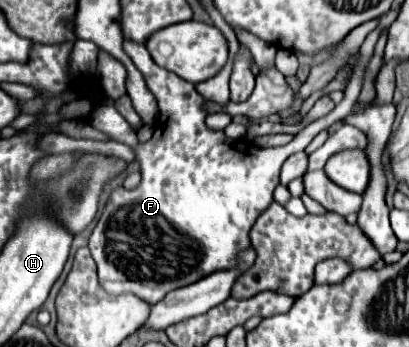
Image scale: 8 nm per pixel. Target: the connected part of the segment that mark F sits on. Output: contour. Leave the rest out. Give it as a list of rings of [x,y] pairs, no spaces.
[[[374,29],[362,43],[362,59],[352,75],[352,81],[348,83],[348,87],[344,91],[342,103],[338,103],[334,107],[334,111],[328,113],[326,117],[304,127],[298,135],[294,135],[294,139],[288,145],[274,147],[274,149],[256,147],[248,139],[232,141],[224,135],[224,131],[214,131],[214,129],[206,127],[206,123],[204,123],[204,119],[208,117],[208,111],[204,109],[206,99],[196,91],[196,87],[190,81],[184,81],[182,77],[178,77],[176,73],[158,67],[144,45],[126,41],[124,51],[130,55],[134,65],[142,71],[148,89],[154,93],[154,97],[158,101],[160,113],[154,123],[154,135],[148,143],[138,143],[137,134],[117,111],[112,100],[106,100],[98,105],[89,119],[91,126],[106,133],[108,137],[130,145],[136,155],[136,161],[140,163],[140,171],[142,171],[142,181],[136,189],[124,189],[124,187],[112,189],[108,203],[104,205],[102,215],[90,235],[88,247],[98,265],[98,277],[100,277],[102,289],[106,289],[106,293],[110,293],[110,295],[134,293],[136,297],[154,305],[154,303],[162,301],[162,297],[166,297],[166,293],[170,293],[174,289],[186,287],[186,285],[202,279],[208,273],[214,273],[220,269],[230,269],[236,263],[238,249],[242,251],[250,245],[248,233],[250,233],[254,221],[274,201],[272,191],[280,183],[278,175],[280,175],[282,163],[294,151],[304,151],[306,145],[314,139],[314,135],[318,135],[318,131],[328,129],[334,121],[344,119],[350,113],[350,109],[354,107],[354,103],[360,95],[360,87],[362,87],[362,71],[374,53],[378,35],[380,35],[380,31]]]

